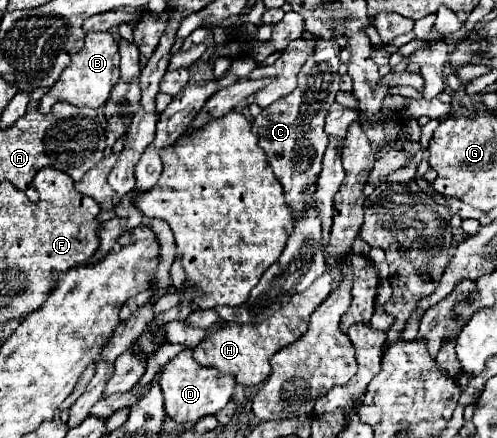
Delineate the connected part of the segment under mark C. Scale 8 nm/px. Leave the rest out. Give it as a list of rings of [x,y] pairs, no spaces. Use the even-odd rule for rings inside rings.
[[[317,40],[313,54],[307,58],[303,68],[299,70],[297,88],[275,100],[271,106],[263,108],[263,112],[253,120],[253,132],[259,136],[259,146],[267,154],[267,160],[285,190],[285,206],[293,214],[293,232],[287,238],[287,246],[281,252],[279,260],[269,266],[269,278],[263,278],[253,288],[253,302],[245,302],[241,306],[217,306],[223,322],[239,322],[239,324],[257,324],[269,318],[269,314],[277,312],[285,298],[289,300],[293,294],[311,286],[315,278],[319,278],[325,266],[325,248],[321,236],[321,220],[317,210],[317,198],[305,196],[305,190],[317,184],[321,174],[321,158],[327,148],[327,134],[323,132],[327,108],[335,102],[335,94],[339,92],[337,74],[339,68],[339,46],[333,40]]]

